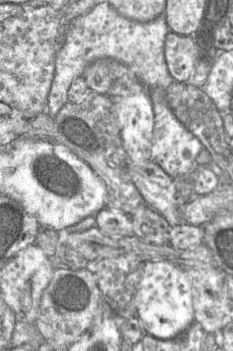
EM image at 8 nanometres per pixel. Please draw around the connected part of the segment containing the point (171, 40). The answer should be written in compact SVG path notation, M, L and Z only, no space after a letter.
M169 31L165 39L164 56L174 80L188 82L198 62L193 37Z

